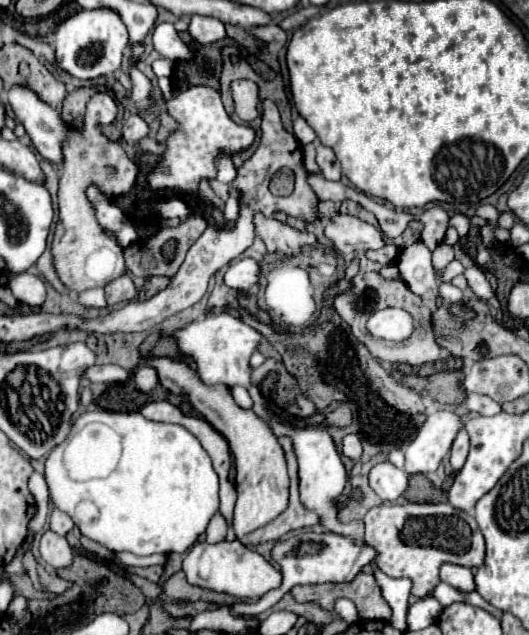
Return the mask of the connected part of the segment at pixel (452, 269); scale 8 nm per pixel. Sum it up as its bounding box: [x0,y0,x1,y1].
[441,260,465,282]

